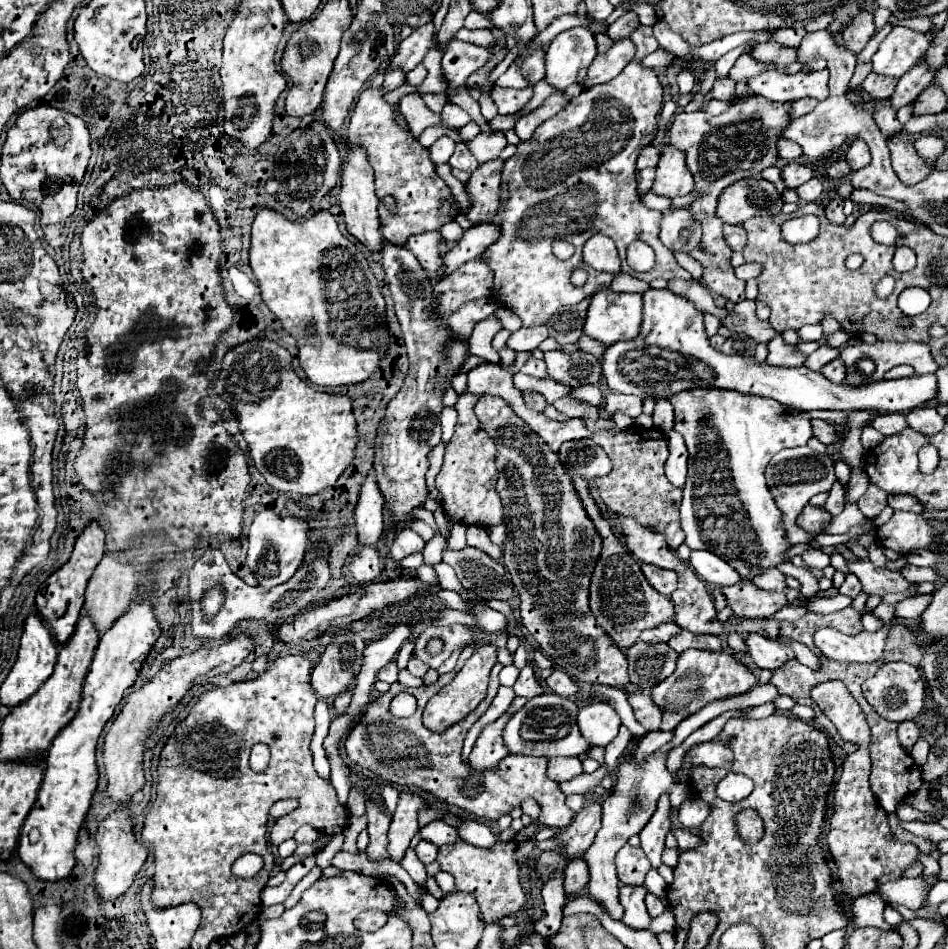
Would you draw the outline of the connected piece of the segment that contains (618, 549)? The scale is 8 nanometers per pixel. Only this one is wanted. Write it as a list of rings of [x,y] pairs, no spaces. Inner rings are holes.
[[[583,486],[583,494],[579,494],[579,498],[587,510],[587,516],[595,522],[595,530],[599,532],[599,536],[603,540],[603,550],[601,550],[601,556],[599,556],[593,576],[591,576],[589,608],[591,608],[591,614],[595,614],[597,626],[603,628],[611,636],[613,644],[617,644],[621,650],[625,650],[631,644],[635,644],[635,640],[639,638],[639,634],[643,630],[649,630],[653,626],[659,626],[659,624],[671,620],[673,618],[673,602],[667,600],[665,596],[661,596],[657,590],[653,590],[653,586],[645,580],[645,576],[639,568],[641,566],[639,560],[615,538],[609,522],[601,516],[599,506],[591,498],[589,486]]]

